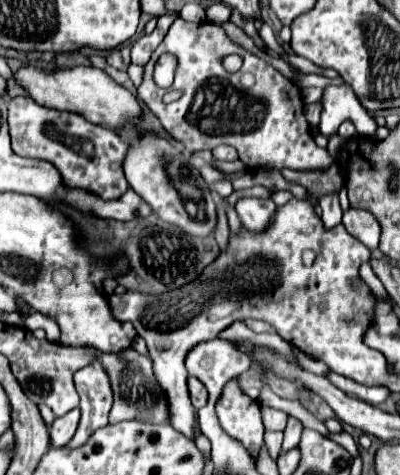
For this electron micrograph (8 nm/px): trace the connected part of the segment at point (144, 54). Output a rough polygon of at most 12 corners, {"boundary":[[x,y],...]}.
{"boundary":[[160,16],[156,29],[137,40],[131,62],[144,66],[177,16]]}

